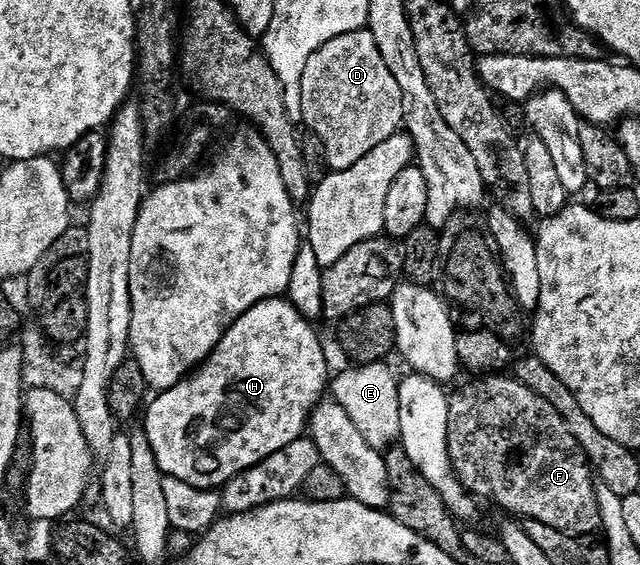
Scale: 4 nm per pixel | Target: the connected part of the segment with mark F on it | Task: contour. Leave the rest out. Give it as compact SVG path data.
M514 376L483 377L450 394L447 454L454 476L459 476L460 483L467 485L470 481L484 481L492 499L507 515L545 523L545 527L557 527L557 531L562 533L595 535L600 532L601 511L595 494L597 481L587 456L573 431L569 431L565 419L557 415L557 407L529 391L529 387L515 380Z

